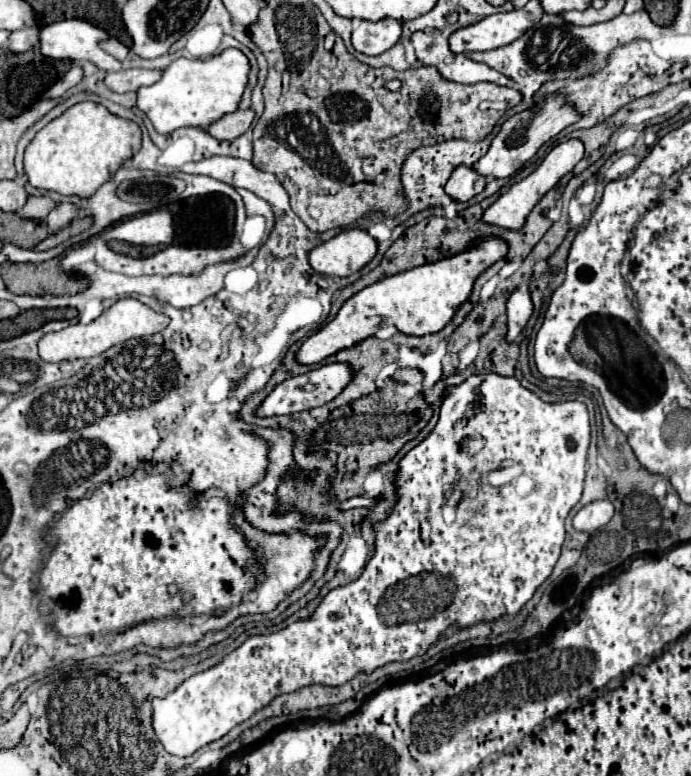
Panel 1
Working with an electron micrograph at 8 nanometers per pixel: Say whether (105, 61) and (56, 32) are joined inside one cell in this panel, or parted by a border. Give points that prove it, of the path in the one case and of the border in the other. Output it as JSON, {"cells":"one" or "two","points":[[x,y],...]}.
{"cells":"one","points":[[81,47]]}

